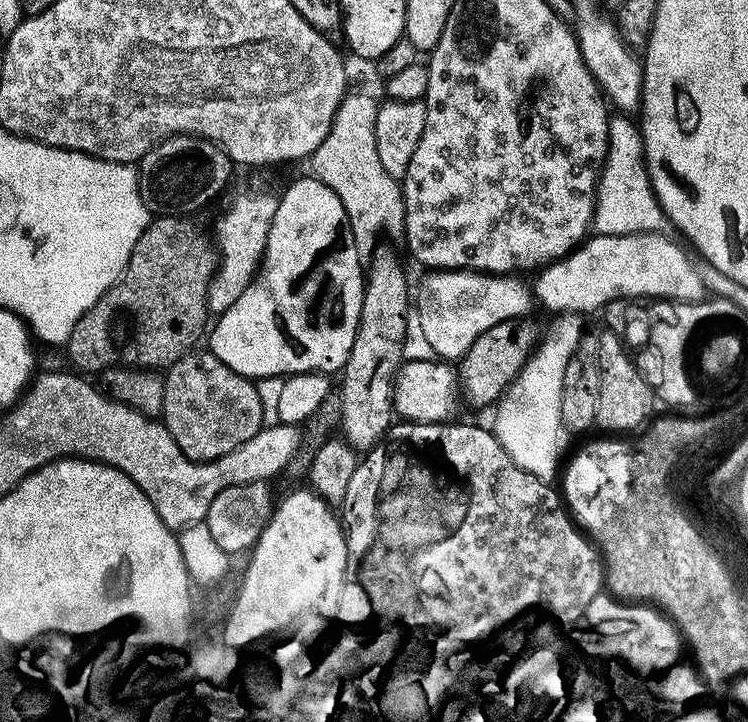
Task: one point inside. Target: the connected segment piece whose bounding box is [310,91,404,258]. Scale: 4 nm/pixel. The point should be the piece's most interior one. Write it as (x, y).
(347, 162)

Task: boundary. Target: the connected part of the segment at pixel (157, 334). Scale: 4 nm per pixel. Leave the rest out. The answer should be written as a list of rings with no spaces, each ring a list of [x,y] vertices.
[[[156,216],[144,228],[144,233],[138,238],[138,242],[134,246],[134,250],[130,254],[130,258],[124,267],[124,273],[119,276],[116,283],[109,288],[107,294],[102,297],[98,303],[88,312],[84,313],[84,317],[76,323],[74,330],[70,334],[66,351],[68,351],[68,360],[73,369],[80,374],[89,374],[88,372],[103,373],[105,368],[113,366],[131,366],[136,370],[166,370],[174,362],[178,362],[178,358],[182,358],[188,352],[193,351],[197,347],[196,339],[200,336],[200,331],[205,328],[210,320],[208,311],[208,287],[216,274],[218,267],[218,253],[214,247],[213,241],[208,240],[200,233],[200,228],[195,224],[195,219],[185,218],[182,216]]]

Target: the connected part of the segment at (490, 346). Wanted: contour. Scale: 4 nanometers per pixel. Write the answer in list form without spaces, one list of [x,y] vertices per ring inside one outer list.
[[[532,318],[521,319],[519,323],[515,320],[498,322],[498,326],[490,326],[486,334],[478,334],[478,338],[474,338],[470,350],[458,364],[458,388],[462,393],[463,403],[465,400],[476,408],[484,408],[491,400],[499,401],[502,393],[532,355],[541,336],[541,329],[536,329]]]

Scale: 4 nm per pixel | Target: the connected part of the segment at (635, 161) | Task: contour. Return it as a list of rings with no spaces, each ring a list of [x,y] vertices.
[[[616,114],[608,122],[608,153],[600,169],[600,182],[596,186],[596,212],[592,215],[592,228],[598,236],[625,236],[640,232],[664,234],[669,231],[668,216],[662,210],[648,179],[648,162],[644,158],[644,145],[640,129],[628,124],[629,117]]]

